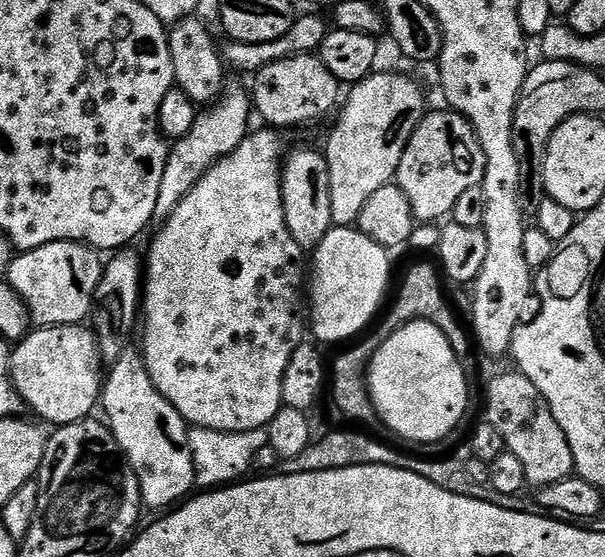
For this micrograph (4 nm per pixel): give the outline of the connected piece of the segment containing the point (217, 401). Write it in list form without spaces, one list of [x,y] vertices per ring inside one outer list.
[[[261,127],[261,130],[250,132],[249,136],[243,139],[243,143],[239,143],[239,147],[235,151],[231,151],[231,155],[227,155],[223,159],[219,159],[212,165],[210,169],[203,175],[203,179],[199,179],[199,183],[195,183],[195,187],[191,187],[191,191],[187,191],[187,195],[173,208],[171,215],[164,218],[160,222],[161,230],[153,237],[153,242],[149,245],[149,261],[143,265],[143,329],[145,325],[145,334],[141,337],[140,352],[145,359],[145,365],[149,369],[151,379],[155,383],[155,387],[159,387],[159,391],[171,403],[171,407],[175,407],[175,411],[179,411],[179,415],[190,426],[199,429],[215,429],[224,433],[238,433],[239,431],[255,431],[256,429],[264,429],[270,423],[271,419],[275,419],[275,415],[282,409],[283,402],[281,392],[283,391],[283,371],[287,371],[287,362],[291,359],[291,355],[295,351],[295,347],[303,344],[304,333],[307,333],[307,317],[301,314],[301,297],[303,301],[303,290],[307,285],[307,253],[299,247],[299,243],[295,243],[295,239],[291,235],[291,231],[287,227],[287,219],[283,211],[283,195],[281,194],[281,170],[283,168],[283,152],[281,153],[281,137],[280,132],[274,131],[269,127]]]

